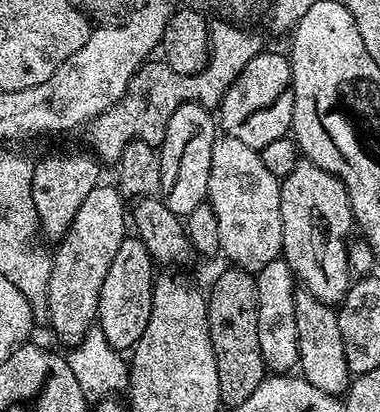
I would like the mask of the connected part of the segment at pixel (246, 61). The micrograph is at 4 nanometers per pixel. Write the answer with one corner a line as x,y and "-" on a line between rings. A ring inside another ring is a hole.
233,22
226,23
210,23
210,59
204,65
204,69
200,69
195,75
178,75
164,61
147,61
142,67
131,77
131,81
127,86
127,91
115,104
111,105
107,111
100,113
85,128
86,139
90,142
89,150
103,164
117,164
121,159
124,149
132,141
139,139
148,145
158,147
164,141
166,130
168,129
168,121
172,121
172,113
176,113
176,109
180,109
180,105
185,103
198,103
201,107
214,109
221,104
222,98
228,93
228,89
240,77
240,73
247,70
251,66
250,62
258,55
258,50
262,47
262,39
258,35
253,35
250,31
241,31
241,26
235,25

